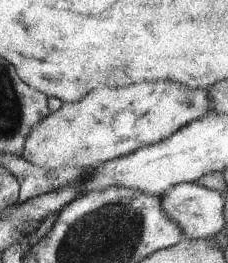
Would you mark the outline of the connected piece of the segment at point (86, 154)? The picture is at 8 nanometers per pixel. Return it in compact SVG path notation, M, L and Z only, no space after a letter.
M143 82L112 89L103 87L88 92L81 100L63 103L57 111L51 111L40 120L27 135L23 152L27 162L48 171L61 167L88 167L94 169L104 162L125 156L143 145L159 142L171 136L186 124L205 116L211 111L210 98L206 89L188 89L171 82Z

